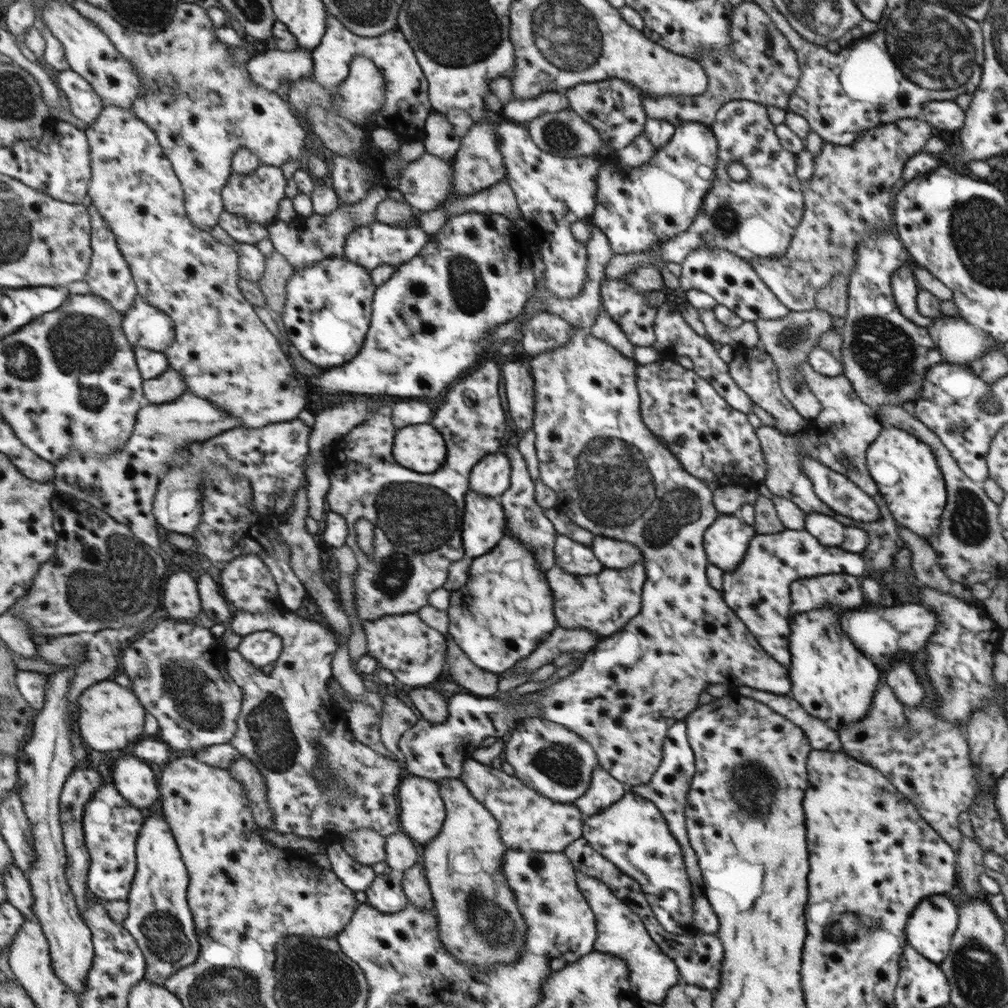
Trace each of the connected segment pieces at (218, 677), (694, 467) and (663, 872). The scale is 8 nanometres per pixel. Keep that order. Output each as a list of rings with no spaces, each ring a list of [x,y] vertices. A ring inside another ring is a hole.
[[[172,618],[167,620],[124,648],[121,658],[124,674],[132,678],[135,693],[144,706],[148,706],[148,712],[160,720],[162,740],[171,744],[175,751],[187,754],[232,742],[238,734],[240,712],[246,696],[228,670],[228,648],[210,628],[176,622]]]
[[[660,359],[636,367],[644,424],[683,463],[684,470],[718,487],[756,487],[766,478],[766,460],[746,414],[732,408],[701,375],[678,362]]]
[[[630,791],[611,808],[586,817],[583,837],[604,858],[640,884],[660,926],[676,935],[694,935],[694,884],[688,879],[682,849],[658,807]]]

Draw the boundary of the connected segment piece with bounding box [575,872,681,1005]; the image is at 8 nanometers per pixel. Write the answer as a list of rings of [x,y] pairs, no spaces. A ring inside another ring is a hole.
[[[576,872],[575,878],[598,923],[595,950],[623,958],[631,970],[631,983],[639,998],[651,1004],[663,1004],[666,992],[681,982],[674,960],[660,950],[660,946],[653,940],[640,916],[618,899],[606,884],[582,872]]]

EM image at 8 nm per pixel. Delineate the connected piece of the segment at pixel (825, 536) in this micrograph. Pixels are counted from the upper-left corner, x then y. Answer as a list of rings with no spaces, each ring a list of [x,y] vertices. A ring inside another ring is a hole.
[[[805,513],[805,530],[824,546],[839,547],[845,538],[845,528],[836,519],[824,513]]]

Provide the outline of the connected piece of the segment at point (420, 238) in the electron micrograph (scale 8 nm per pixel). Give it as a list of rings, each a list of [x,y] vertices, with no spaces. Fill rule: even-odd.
[[[375,220],[367,225],[360,225],[356,231],[348,237],[345,256],[352,262],[364,266],[366,270],[374,270],[380,264],[394,264],[399,266],[412,260],[428,243],[429,235],[420,226],[407,226],[406,228],[386,225]]]

